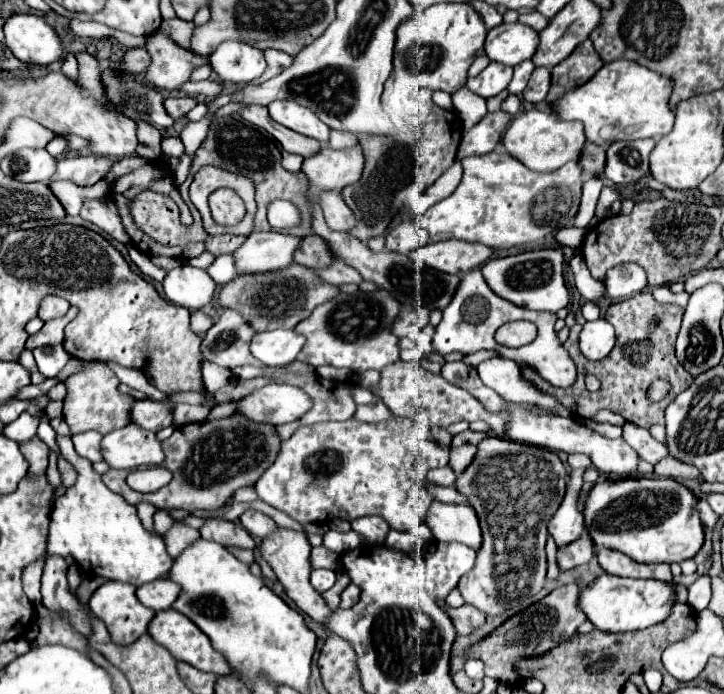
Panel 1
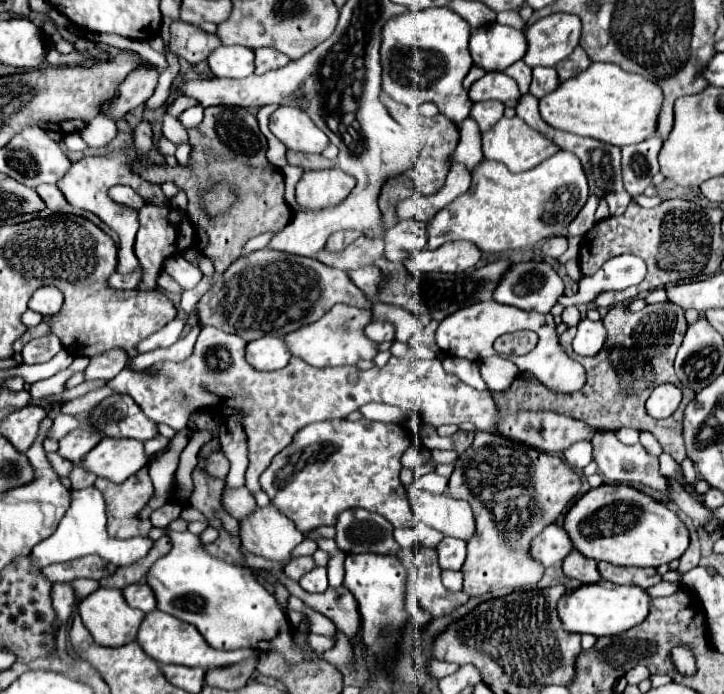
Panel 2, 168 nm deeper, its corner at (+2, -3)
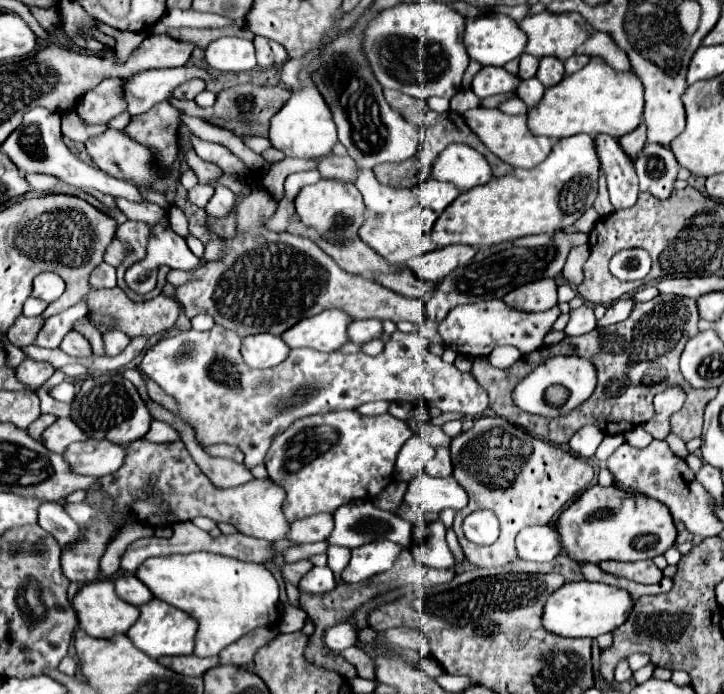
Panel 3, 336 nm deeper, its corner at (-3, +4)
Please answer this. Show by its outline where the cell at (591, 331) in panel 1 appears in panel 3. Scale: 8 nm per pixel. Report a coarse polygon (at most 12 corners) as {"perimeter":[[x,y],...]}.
{"perimeter":[[593,308],[571,310],[567,336],[581,336],[597,328]]}

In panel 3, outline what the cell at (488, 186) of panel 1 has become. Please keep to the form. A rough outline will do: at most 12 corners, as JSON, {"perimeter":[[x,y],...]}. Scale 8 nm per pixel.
{"perimeter":[[587,134],[451,202],[431,240],[495,246],[569,228],[597,198]]}

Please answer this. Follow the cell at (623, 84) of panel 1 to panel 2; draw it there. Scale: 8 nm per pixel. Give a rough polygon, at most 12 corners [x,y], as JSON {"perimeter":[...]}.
{"perimeter":[[592,63],[540,99],[554,129],[624,147],[656,135],[662,91]]}

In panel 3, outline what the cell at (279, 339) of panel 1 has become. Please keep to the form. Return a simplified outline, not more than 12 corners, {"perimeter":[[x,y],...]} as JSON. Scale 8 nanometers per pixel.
{"perimeter":[[279,336],[243,338],[241,354],[251,368],[273,368],[287,358]]}

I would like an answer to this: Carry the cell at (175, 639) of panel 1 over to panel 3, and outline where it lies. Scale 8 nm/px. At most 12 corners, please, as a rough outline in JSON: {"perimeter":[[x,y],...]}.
{"perimeter":[[157,598],[127,632],[153,660],[193,654],[195,618]]}

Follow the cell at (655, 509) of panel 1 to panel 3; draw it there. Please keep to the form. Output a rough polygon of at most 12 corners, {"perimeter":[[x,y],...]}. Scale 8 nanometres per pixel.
{"perimeter":[[589,486],[555,526],[575,562],[651,560],[677,528],[665,504]]}

